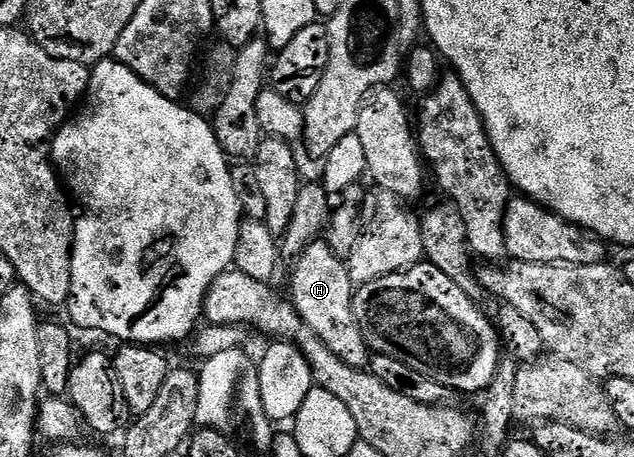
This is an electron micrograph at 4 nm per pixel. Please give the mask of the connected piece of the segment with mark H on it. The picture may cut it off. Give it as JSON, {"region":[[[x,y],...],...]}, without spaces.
{"region":[[[329,241],[311,242],[306,253],[297,259],[298,271],[294,274],[294,287],[288,291],[289,297],[304,321],[314,334],[340,356],[349,366],[365,367],[368,362],[366,337],[360,332],[354,315],[356,288],[350,279],[350,267],[344,259],[330,247]]]}

